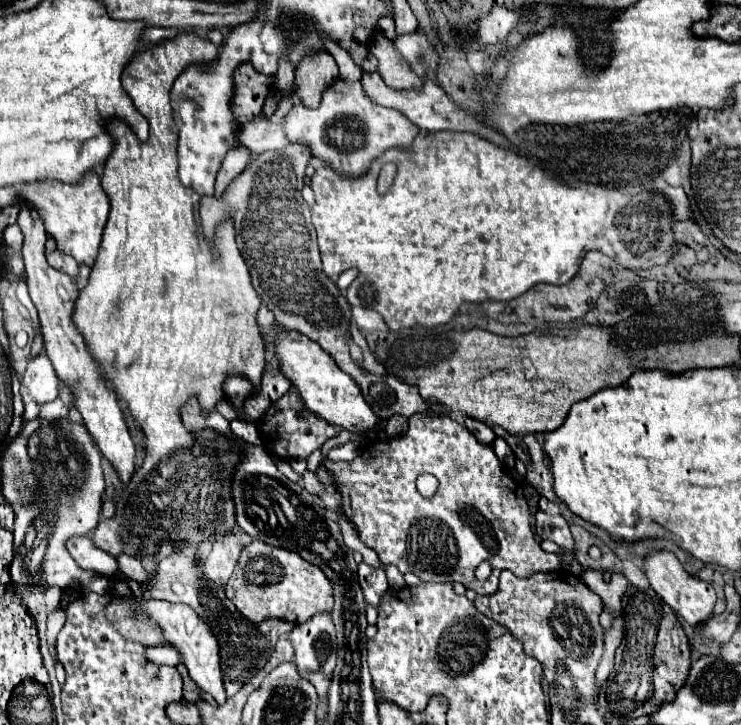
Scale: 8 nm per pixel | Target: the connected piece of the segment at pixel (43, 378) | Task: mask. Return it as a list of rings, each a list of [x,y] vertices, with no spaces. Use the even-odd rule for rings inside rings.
[[[41,351],[39,355],[29,359],[29,365],[27,365],[27,371],[23,375],[21,385],[39,405],[53,401],[57,397],[59,379],[57,379],[55,369],[53,369],[45,351]]]

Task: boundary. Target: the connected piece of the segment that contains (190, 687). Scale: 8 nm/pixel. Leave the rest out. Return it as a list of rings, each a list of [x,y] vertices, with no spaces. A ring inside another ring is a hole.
[[[181,663],[177,669],[181,669],[181,673],[183,673],[183,681],[185,681],[185,691],[183,691],[183,699],[185,701],[201,701],[203,697],[201,697],[201,691],[199,691],[199,687],[195,687],[195,683],[191,681],[191,677],[189,677],[189,671],[187,671],[187,667]]]

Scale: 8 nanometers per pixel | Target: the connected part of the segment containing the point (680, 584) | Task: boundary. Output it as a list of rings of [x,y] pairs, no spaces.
[[[669,551],[651,553],[651,555],[645,559],[645,575],[647,575],[647,579],[649,579],[651,589],[653,589],[657,595],[661,595],[661,599],[663,599],[685,623],[697,627],[697,625],[705,623],[705,621],[713,615],[713,607],[715,607],[715,601],[717,601],[715,589],[713,589],[709,583],[705,583],[705,581],[701,581],[701,579],[689,575],[689,573],[681,567],[679,559],[677,559],[673,553],[669,553]]]

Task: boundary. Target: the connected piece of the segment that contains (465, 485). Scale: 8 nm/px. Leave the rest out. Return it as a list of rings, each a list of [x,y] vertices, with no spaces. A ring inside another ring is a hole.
[[[411,415],[403,435],[363,445],[361,455],[353,461],[325,459],[323,467],[333,477],[341,493],[341,511],[357,529],[359,539],[379,555],[383,565],[395,565],[401,573],[413,573],[423,581],[459,581],[477,595],[491,595],[497,591],[499,573],[503,569],[521,577],[559,569],[559,555],[545,553],[535,541],[531,509],[521,483],[507,473],[491,445],[479,443],[465,425],[447,415]],[[421,473],[431,473],[439,479],[439,489],[429,499],[421,497],[415,487],[415,479]],[[481,561],[489,561],[493,569],[485,581],[475,579],[475,567]]]

